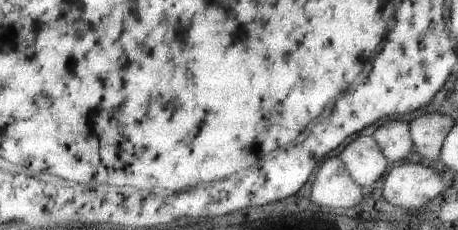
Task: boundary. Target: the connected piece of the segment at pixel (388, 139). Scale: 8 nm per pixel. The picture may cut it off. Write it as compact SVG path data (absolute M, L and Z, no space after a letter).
M407 121L385 122L372 134L382 147L383 154L394 164L403 162L413 152L413 142L409 136Z

